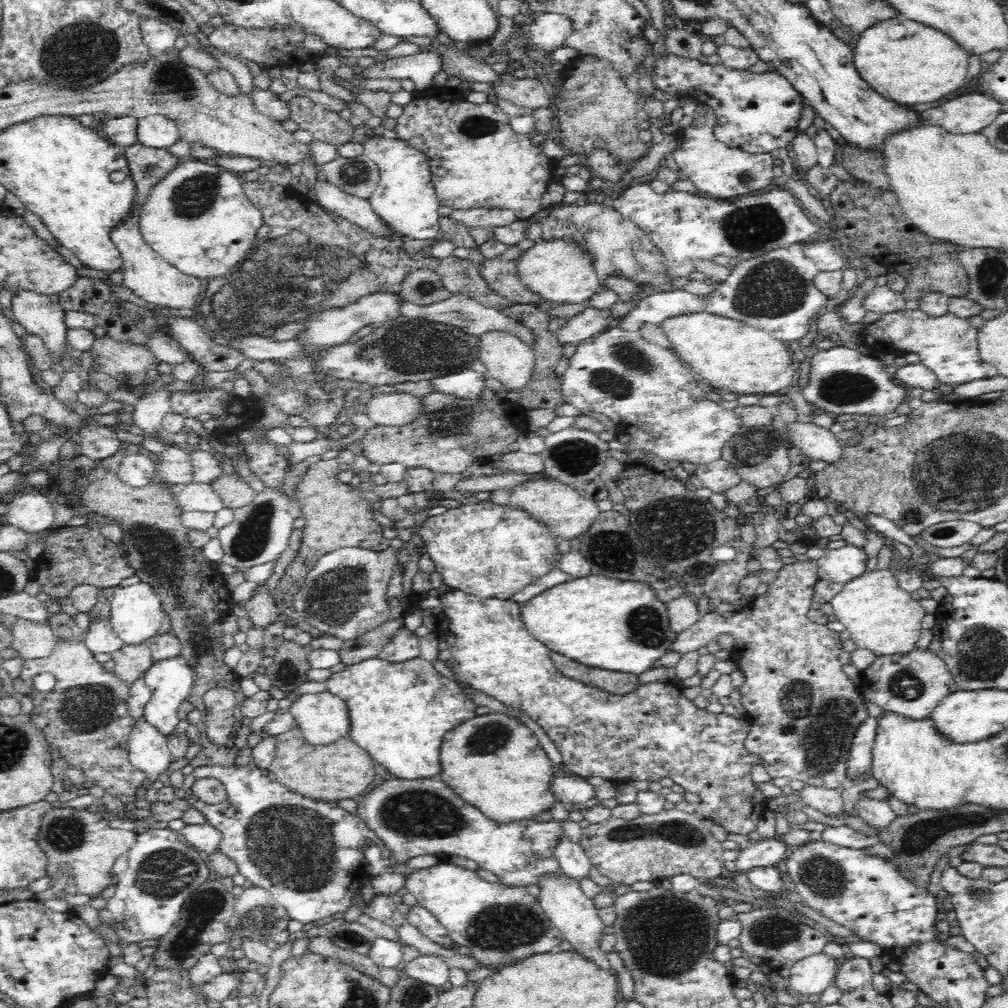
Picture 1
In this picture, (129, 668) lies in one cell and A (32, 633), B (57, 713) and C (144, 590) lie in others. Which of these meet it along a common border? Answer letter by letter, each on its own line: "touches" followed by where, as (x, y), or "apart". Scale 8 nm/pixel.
A: apart
B: touches (120, 680)
C: touches (136, 645)

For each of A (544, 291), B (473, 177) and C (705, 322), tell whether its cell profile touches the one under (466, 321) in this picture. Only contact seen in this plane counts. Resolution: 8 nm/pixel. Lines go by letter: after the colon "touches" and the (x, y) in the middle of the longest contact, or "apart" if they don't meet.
A: apart
B: apart
C: apart

